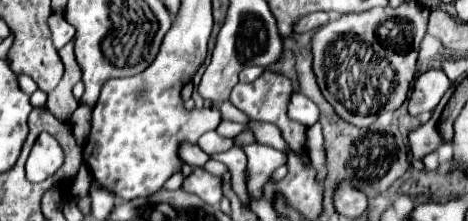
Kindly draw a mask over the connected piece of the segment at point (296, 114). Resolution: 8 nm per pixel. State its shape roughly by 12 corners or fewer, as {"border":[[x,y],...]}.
{"border":[[293,93],[289,117],[305,127],[319,119],[319,109],[303,93]]}

